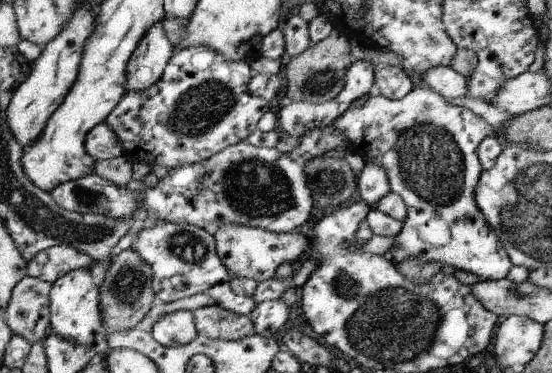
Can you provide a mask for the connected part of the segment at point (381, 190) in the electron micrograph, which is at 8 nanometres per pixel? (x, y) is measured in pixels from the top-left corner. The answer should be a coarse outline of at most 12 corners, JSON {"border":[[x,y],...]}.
{"border":[[372,161],[358,172],[357,188],[374,208],[391,191],[385,168]]}

